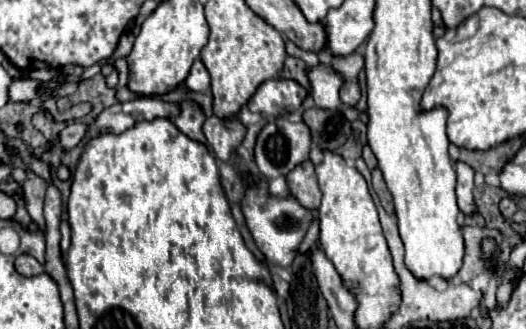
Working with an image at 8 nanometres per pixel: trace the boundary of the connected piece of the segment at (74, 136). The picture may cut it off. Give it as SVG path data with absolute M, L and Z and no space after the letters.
M71 122L69 126L65 126L61 132L59 132L59 138L57 138L57 146L61 150L71 150L75 148L83 138L85 138L85 132L87 132L87 126L83 122Z

